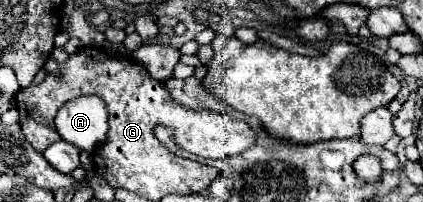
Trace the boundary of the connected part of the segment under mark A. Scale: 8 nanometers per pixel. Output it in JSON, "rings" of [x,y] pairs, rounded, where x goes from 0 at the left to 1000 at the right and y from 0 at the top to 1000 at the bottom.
{"rings":[[[184,475],[156,505],[132,564],[132,644],[165,713],[189,743],[222,752],[255,653],[255,535],[241,485]]]}

